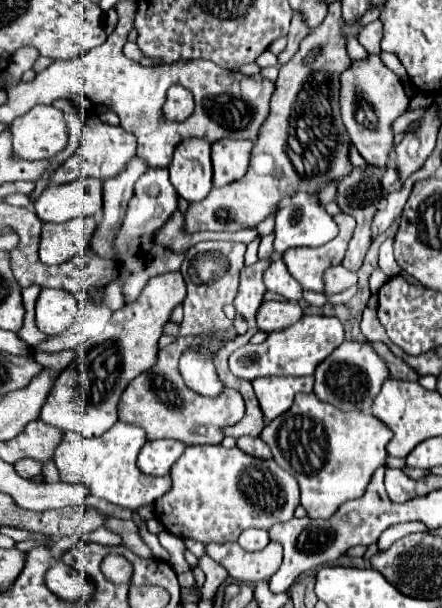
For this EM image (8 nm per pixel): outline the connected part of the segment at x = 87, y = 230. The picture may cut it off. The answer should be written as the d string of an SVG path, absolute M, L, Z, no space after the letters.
M75 218L63 224L47 222L41 230L39 258L43 264L55 266L89 248L93 232L97 228L95 218Z

